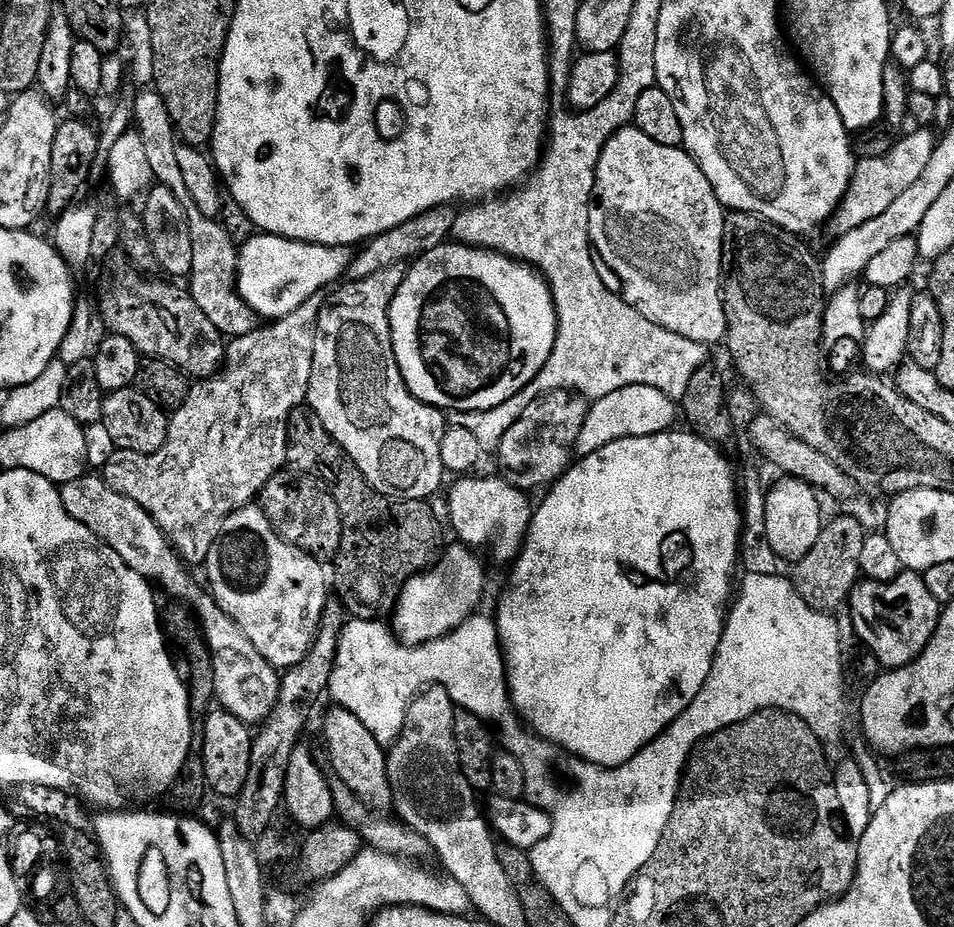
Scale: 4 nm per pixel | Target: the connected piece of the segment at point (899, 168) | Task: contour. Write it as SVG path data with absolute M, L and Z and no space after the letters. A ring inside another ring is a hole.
M922 130L918 134L903 137L901 144L896 144L885 156L876 156L873 160L861 159L856 166L856 173L852 176L852 184L844 196L838 209L838 221L844 230L857 228L874 218L878 214L886 214L896 198L902 198L910 186L914 186L922 174L926 174L926 166L930 166L932 155L938 143L937 137L932 137L931 131Z

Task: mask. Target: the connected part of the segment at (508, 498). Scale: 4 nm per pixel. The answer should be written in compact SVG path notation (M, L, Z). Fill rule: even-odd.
M464 478L461 480L464 480L461 482L461 484L456 484L452 488L452 493L448 496L448 516L450 519L452 519L452 528L454 531L457 532L458 535L461 536L463 543L468 546L477 546L476 544L488 544L491 542L492 539L496 536L496 556L500 560L509 560L509 562L515 561L516 558L520 554L521 547L527 537L528 534L528 527L532 525L532 517L534 515L534 508L533 505L528 505L528 500L523 491L521 489L513 486L511 483L505 482L503 484L500 480L468 480L472 478Z

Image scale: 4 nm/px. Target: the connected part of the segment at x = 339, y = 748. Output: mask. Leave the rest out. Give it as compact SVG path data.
M338 706L333 709L324 720L324 740L328 743L328 760L336 771L335 779L343 782L369 808L391 809L392 783L388 781L388 757L385 749L374 738L374 734L370 734L370 730L366 730L366 726L362 726L362 722L354 718L354 714Z

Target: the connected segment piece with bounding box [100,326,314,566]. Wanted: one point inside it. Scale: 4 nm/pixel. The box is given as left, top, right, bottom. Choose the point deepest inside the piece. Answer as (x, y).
(226, 442)

